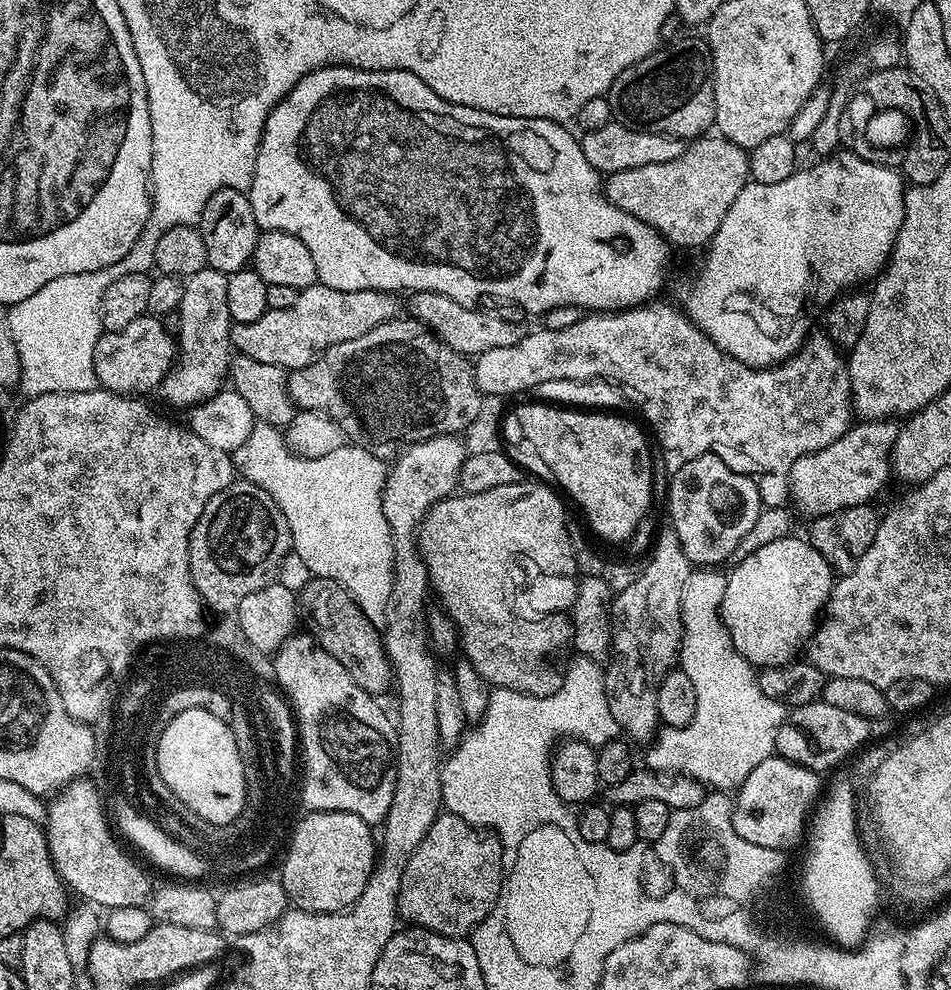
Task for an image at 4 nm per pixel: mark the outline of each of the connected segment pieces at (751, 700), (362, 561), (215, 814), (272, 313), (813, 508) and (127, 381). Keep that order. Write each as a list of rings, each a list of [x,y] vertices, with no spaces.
[[[693,570],[682,586],[684,637],[678,664],[698,694],[694,718],[685,728],[657,731],[647,767],[661,774],[689,776],[712,790],[736,790],[758,762],[773,755],[776,729],[786,722],[786,708],[758,690],[753,665],[736,652],[720,616],[725,577],[716,572]]]
[[[258,422],[252,428],[250,438],[238,446],[234,454],[234,468],[243,479],[262,486],[262,490],[274,498],[290,526],[292,547],[298,558],[310,566],[313,577],[321,576],[338,582],[354,598],[354,602],[358,602],[369,620],[379,621],[390,602],[396,565],[396,545],[390,526],[382,514],[380,497],[384,481],[388,479],[385,461],[364,448],[355,446],[345,446],[334,450],[334,454],[322,454],[322,458],[307,460],[304,456],[297,456],[288,447],[285,433],[281,429]]]
[[[206,709],[186,710],[166,725],[157,744],[157,769],[162,781],[198,821],[231,820],[239,811],[246,760],[232,731]]]
[[[319,282],[314,283],[300,291],[298,302],[289,306],[287,310],[274,310],[269,308],[262,318],[255,322],[232,325],[232,347],[241,356],[249,356],[258,362],[270,362],[274,366],[285,370],[305,368],[307,364],[314,363],[317,358],[330,346],[338,342],[346,342],[350,338],[362,338],[374,326],[379,324],[387,325],[388,320],[396,316],[396,311],[402,308],[402,304],[396,301],[397,297],[390,292],[375,292],[374,290],[358,290],[357,292],[343,292],[327,288]]]
[[[892,418],[856,422],[849,427],[846,434],[842,434],[842,438],[830,442],[830,446],[798,458],[786,475],[788,488],[792,491],[793,498],[796,499],[797,509],[795,508],[795,511],[797,513],[800,511],[802,515],[808,516],[807,518],[815,518],[822,514],[830,514],[834,510],[875,501],[874,498],[883,490],[884,483],[890,480],[892,443],[898,438],[899,433],[897,421]]]
[[[143,315],[123,330],[101,331],[94,350],[96,383],[105,392],[135,397],[151,388],[159,389],[178,360],[178,344],[173,333],[164,329],[163,319]]]

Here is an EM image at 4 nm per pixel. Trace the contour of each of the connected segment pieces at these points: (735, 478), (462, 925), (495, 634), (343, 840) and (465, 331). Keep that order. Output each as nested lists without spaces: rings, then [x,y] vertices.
[[[705,454],[684,460],[668,484],[670,527],[678,534],[678,542],[693,566],[720,566],[716,564],[727,561],[750,526],[758,522],[762,510],[759,486],[735,472],[720,456]]]
[[[441,814],[406,862],[398,894],[398,916],[401,921],[409,920],[412,923],[409,925],[425,932],[464,938],[487,918],[492,907],[500,900],[501,891],[502,841],[499,835],[474,828],[457,816]]]
[[[543,482],[528,483],[498,486],[495,490],[482,490],[482,494],[453,494],[444,500],[439,500],[424,515],[424,520],[419,526],[418,551],[428,571],[431,591],[434,593],[435,599],[436,596],[440,599],[437,600],[439,607],[447,612],[459,628],[459,647],[462,649],[463,659],[469,660],[474,666],[474,670],[478,670],[478,674],[482,674],[482,678],[486,678],[493,686],[509,688],[515,692],[525,692],[528,696],[549,696],[557,692],[564,681],[564,668],[562,664],[559,664],[559,660],[565,659],[564,651],[569,651],[572,639],[571,611],[576,597],[578,569],[566,534],[565,501]]]
[[[308,812],[305,820],[296,828],[296,833],[292,836],[292,845],[288,848],[288,857],[284,860],[284,876],[282,875],[282,883],[284,892],[288,895],[289,901],[299,911],[302,912],[343,912],[344,909],[350,908],[357,898],[362,894],[362,890],[366,890],[366,882],[371,878],[374,865],[378,860],[378,844],[372,841],[373,829],[366,822],[362,822],[362,818],[358,818],[354,814],[346,814],[345,812]]]
[[[417,292],[409,300],[412,301],[406,304],[406,308],[416,315],[415,323],[430,329],[440,341],[460,356],[475,358],[486,350],[514,346],[514,342],[522,342],[526,334],[526,328],[522,325],[515,324],[504,316],[495,316],[492,312],[479,312],[479,307],[454,302],[454,298],[446,294]]]

